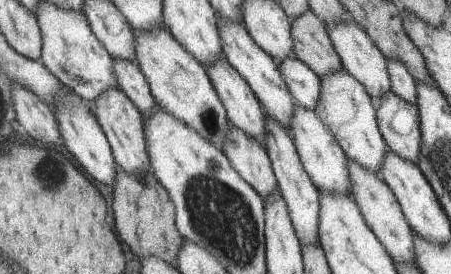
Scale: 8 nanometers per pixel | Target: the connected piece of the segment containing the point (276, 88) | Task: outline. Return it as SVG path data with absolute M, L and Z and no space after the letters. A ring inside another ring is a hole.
M220 17L219 20L224 54L229 59L229 62L248 80L249 85L253 87L253 91L256 92L257 97L263 104L265 112L268 112L279 123L283 123L285 127L291 129L297 105L288 83L285 83L279 62L273 59L273 56L253 39L244 23L235 23L235 21L223 19L223 17Z

